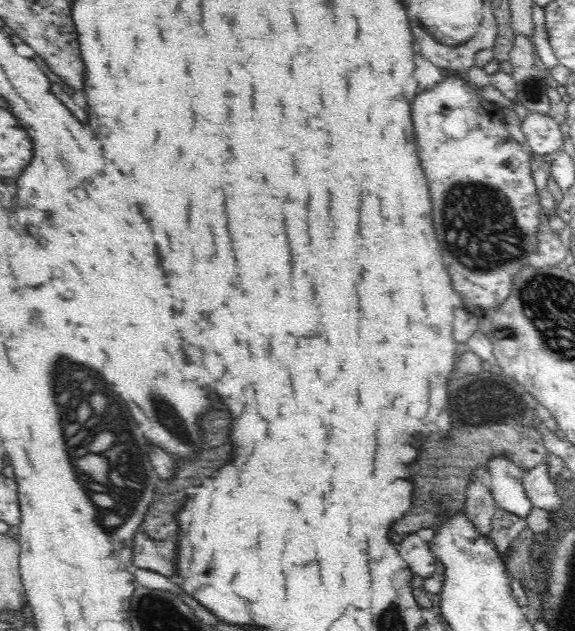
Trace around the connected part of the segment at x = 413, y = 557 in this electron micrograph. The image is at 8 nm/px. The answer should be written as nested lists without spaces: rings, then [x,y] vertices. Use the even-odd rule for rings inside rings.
[[[410,534],[399,547],[399,554],[408,563],[414,575],[428,578],[434,574],[436,558],[428,542],[417,534]]]

